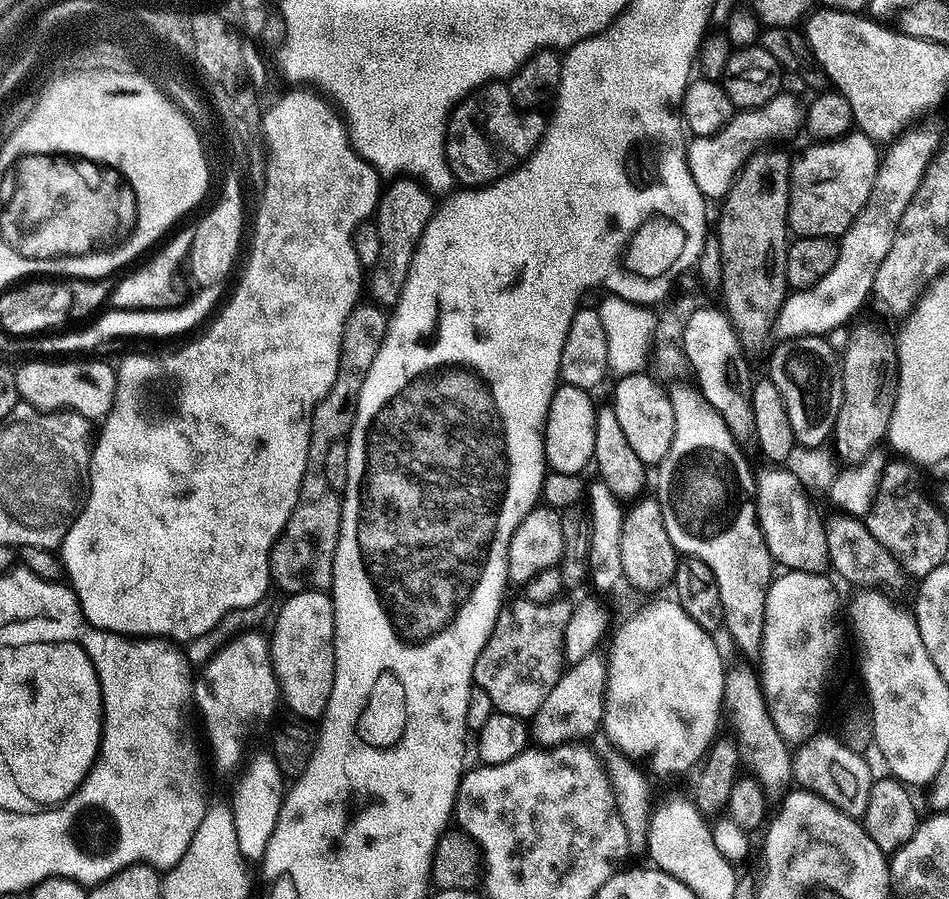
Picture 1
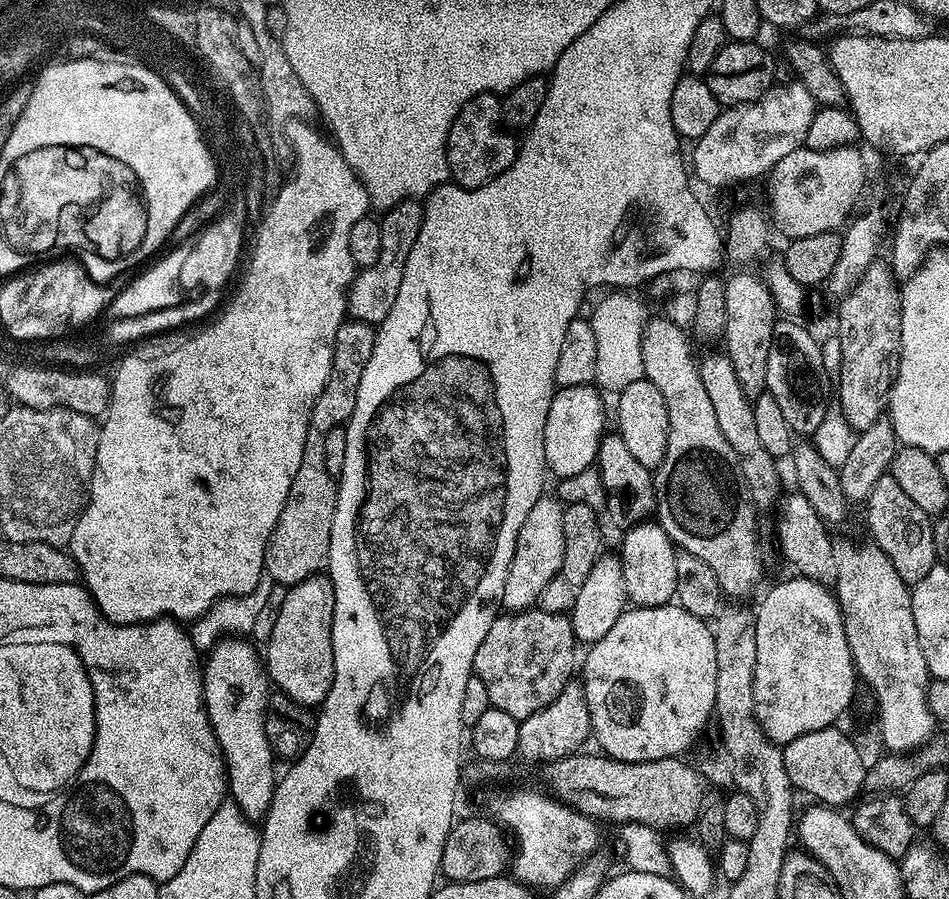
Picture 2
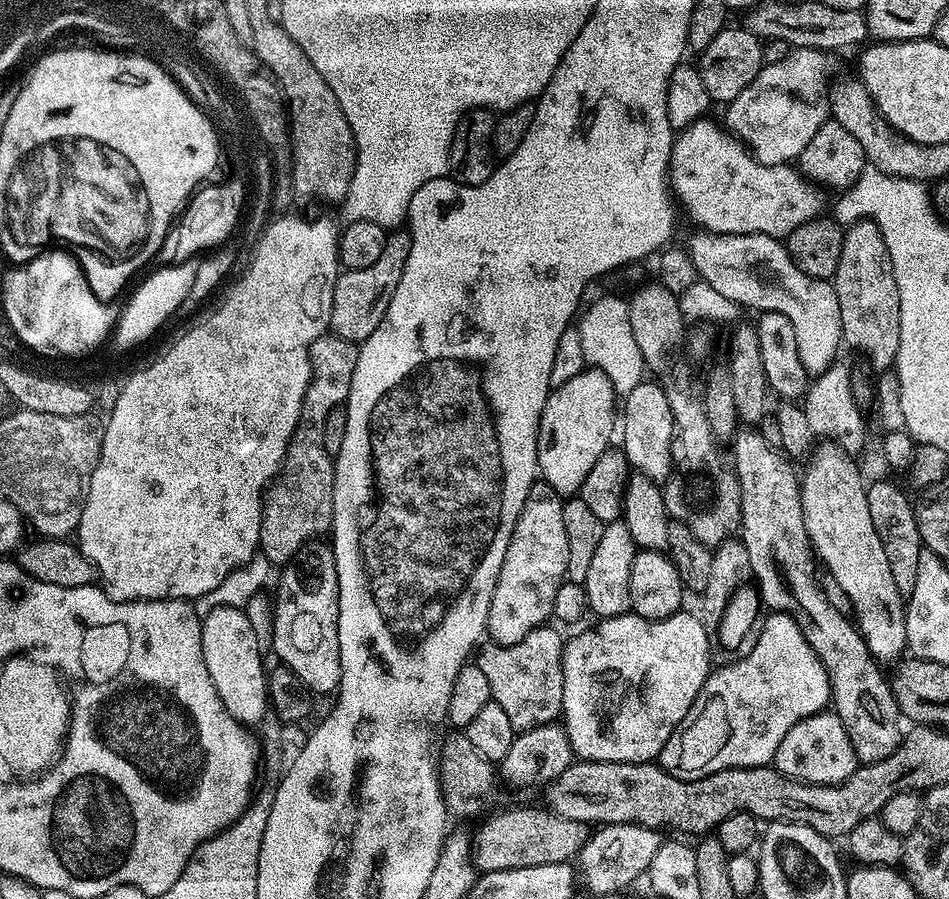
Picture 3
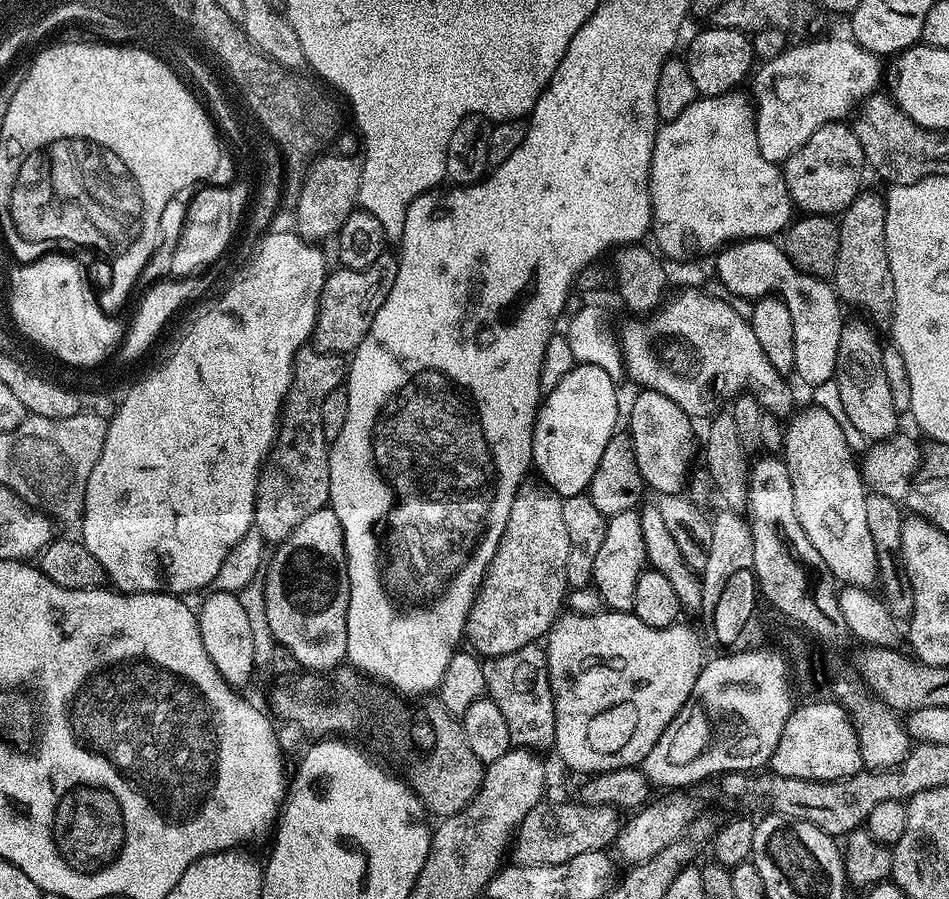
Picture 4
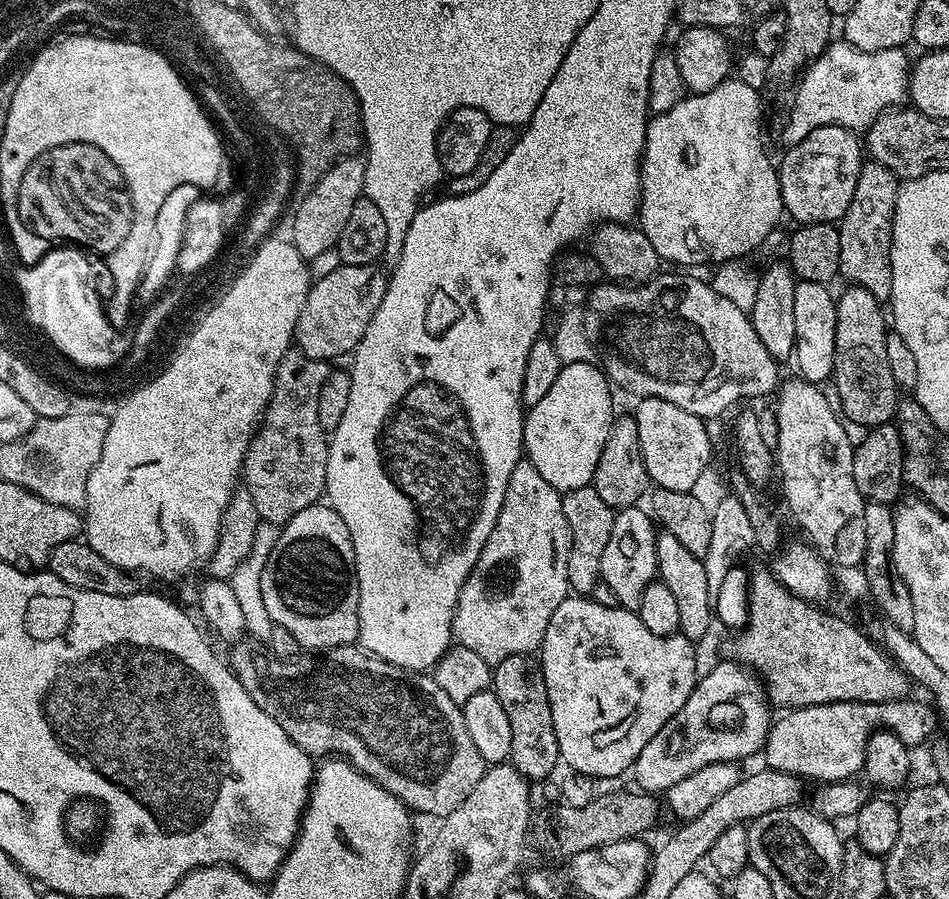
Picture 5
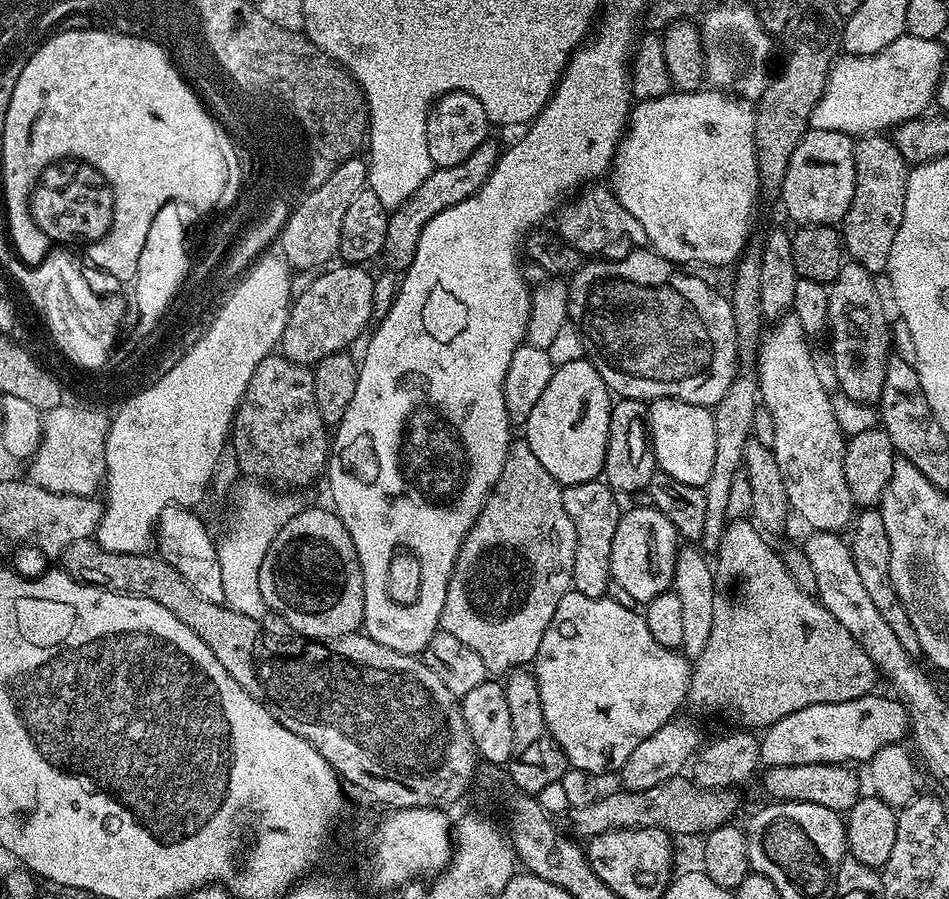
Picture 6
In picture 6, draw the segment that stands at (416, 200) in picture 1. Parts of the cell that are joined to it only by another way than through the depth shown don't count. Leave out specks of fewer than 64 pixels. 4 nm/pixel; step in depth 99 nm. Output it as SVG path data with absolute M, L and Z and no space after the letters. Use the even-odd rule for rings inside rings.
M347 262L339 266L341 268L329 267L321 271L317 275L321 276L301 296L299 293L293 299L286 330L278 345L279 351L288 360L315 366L330 354L351 349L351 344L360 335L363 337L366 329L373 323L372 307L376 304L376 284L367 272L369 269Z

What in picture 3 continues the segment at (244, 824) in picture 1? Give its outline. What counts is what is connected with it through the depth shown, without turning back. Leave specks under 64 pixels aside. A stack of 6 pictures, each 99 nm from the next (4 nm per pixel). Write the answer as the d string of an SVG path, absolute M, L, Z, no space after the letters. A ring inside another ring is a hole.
M222 607L212 610L208 616L203 618L200 629L202 630L202 658L206 658L206 670L210 670L210 682L214 682L214 690L218 692L218 698L221 699L221 704L225 711L229 713L237 721L237 723L243 726L250 726L250 724L256 724L264 716L264 711L269 711L269 700L267 682L268 678L266 675L266 667L264 668L265 657L260 651L258 646L258 638L254 638L254 626L250 626L250 618L248 617L247 611L243 608L230 608Z

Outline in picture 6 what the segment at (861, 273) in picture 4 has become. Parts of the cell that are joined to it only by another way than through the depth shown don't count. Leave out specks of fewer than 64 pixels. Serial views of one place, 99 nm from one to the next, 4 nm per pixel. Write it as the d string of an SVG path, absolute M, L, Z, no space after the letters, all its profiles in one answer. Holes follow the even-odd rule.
M869 134L855 141L854 150L854 198L852 209L844 215L842 235L847 259L860 264L873 274L880 274L888 267L890 246L894 246L894 234L902 226L902 210L906 202L906 182L910 165L904 160L896 145L884 134Z

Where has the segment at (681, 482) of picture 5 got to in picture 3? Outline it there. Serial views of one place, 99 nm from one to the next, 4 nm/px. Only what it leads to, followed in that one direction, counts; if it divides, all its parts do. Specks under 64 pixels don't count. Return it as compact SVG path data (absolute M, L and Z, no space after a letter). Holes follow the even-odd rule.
M645 382L634 386L628 396L622 400L622 428L624 424L624 444L622 451L628 459L629 465L635 471L641 472L644 476L649 476L651 480L663 482L668 479L672 472L672 431L676 428L670 414L670 402L666 402L666 394L659 383L651 384Z

